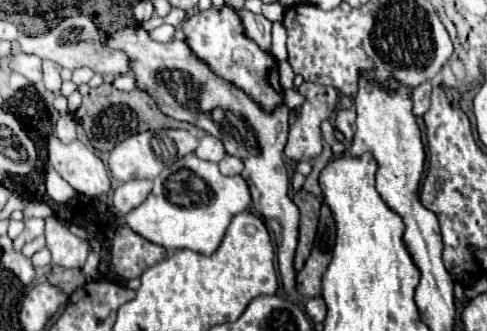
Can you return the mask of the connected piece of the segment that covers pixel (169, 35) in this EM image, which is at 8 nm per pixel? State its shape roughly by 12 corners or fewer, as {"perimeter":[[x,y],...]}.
{"perimeter":[[159,26],[149,34],[157,42],[171,42],[175,26]]}

